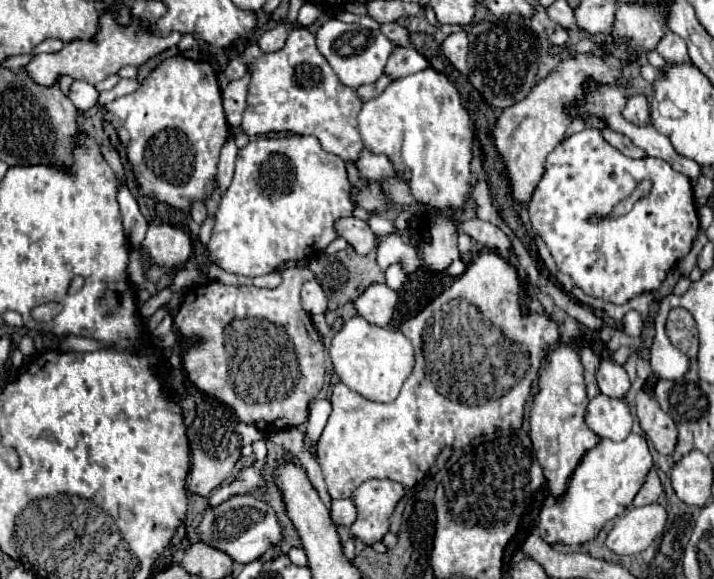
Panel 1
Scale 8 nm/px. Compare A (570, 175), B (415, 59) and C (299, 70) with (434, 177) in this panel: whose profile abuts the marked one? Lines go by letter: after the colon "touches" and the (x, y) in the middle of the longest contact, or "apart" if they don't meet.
A: apart
B: touches (410, 73)
C: touches (358, 127)

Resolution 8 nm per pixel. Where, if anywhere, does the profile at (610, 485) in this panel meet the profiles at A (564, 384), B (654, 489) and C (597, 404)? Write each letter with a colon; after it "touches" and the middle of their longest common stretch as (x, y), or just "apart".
A: touches (574, 469)
B: touches (640, 487)
C: touches (615, 440)

